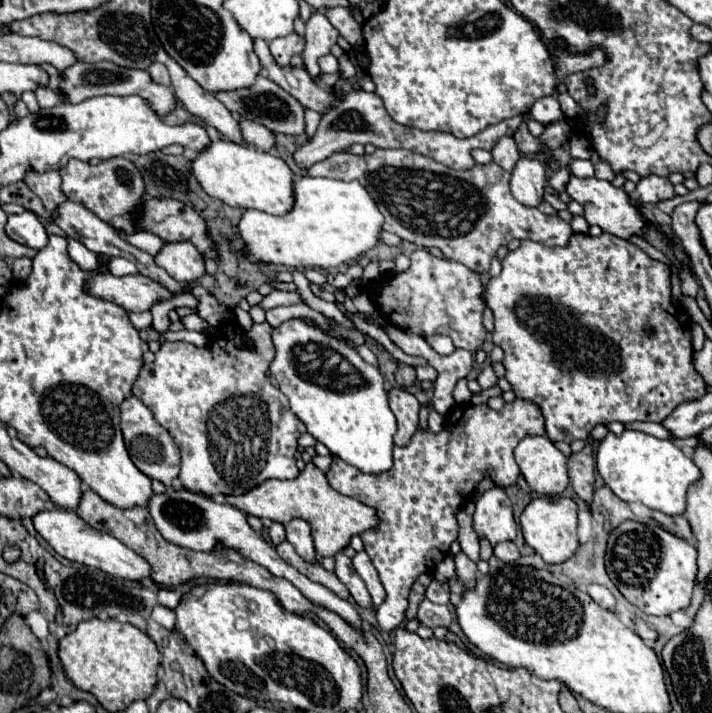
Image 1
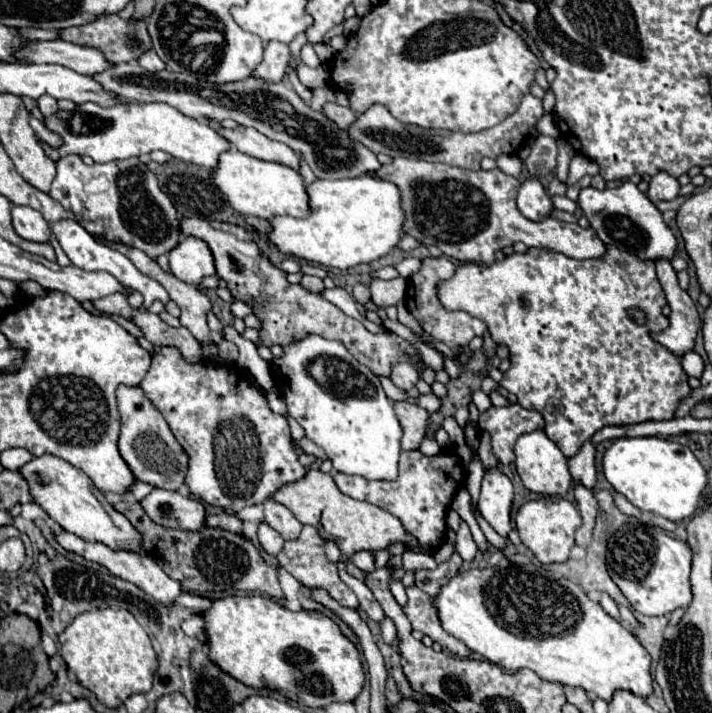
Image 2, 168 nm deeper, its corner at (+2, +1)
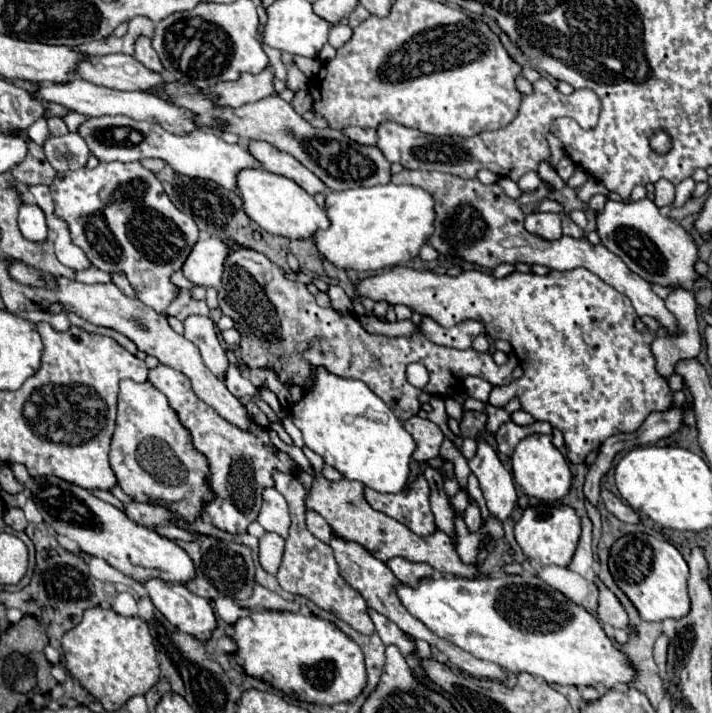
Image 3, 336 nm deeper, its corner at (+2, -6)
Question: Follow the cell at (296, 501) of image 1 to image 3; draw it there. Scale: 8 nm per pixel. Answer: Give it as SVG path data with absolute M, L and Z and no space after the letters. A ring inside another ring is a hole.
M306 446L302 450L315 471L314 482L312 482L310 492L306 496L306 508L314 510L322 518L326 518L326 522L330 524L334 536L338 536L342 540L362 544L362 548L366 548L370 554L376 554L388 542L388 558L402 556L402 558L406 558L410 562L428 562L430 566L434 566L444 576L446 574L456 574L456 576L466 576L466 578L476 576L476 566L474 564L466 566L466 564L460 562L456 550L452 548L450 538L444 532L436 530L434 534L424 536L424 538L416 536L402 522L398 522L398 520L370 508L368 502L362 496L362 490L364 490L362 482L352 482L352 480L332 482L332 480L326 480L322 476L323 465L325 464L322 457Z

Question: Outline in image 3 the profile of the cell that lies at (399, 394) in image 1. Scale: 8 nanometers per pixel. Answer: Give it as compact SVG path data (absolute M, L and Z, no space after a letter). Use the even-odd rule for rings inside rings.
M412 416L410 420L404 422L406 432L410 432L410 436L416 442L416 450L414 450L414 460L418 462L428 462L430 458L440 454L440 446L444 440L442 430L430 422L428 418L420 418L420 416Z

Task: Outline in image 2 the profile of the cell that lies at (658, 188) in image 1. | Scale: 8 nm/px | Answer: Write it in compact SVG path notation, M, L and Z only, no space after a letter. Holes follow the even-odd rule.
M658 173L652 177L650 181L650 189L648 189L648 199L652 203L658 203L658 201L670 201L670 199L676 199L678 197L678 191L680 191L680 183L668 175L668 173Z

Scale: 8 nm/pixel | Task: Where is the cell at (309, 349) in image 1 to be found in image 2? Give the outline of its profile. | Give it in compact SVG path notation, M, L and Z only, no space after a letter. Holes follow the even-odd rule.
M310 335L302 341L290 343L288 347L284 347L284 357L282 359L274 359L272 361L274 371L278 375L278 391L284 397L286 405L288 405L288 413L300 423L300 427L306 431L306 437L316 443L318 447L324 449L324 453L328 455L328 459L332 461L332 467L340 473L346 475L360 475L366 479L382 479L382 481L392 481L398 477L398 457L400 457L400 439L402 439L402 427L396 419L394 413L394 403L384 397L384 393L378 395L368 395L368 389L372 389L372 385L366 387L358 387L356 381L358 379L376 379L370 369L366 369L364 365L360 365L350 353L348 349L342 347L340 341L328 341L324 337L318 335ZM322 359L326 373L316 373L312 371L314 361ZM320 377L346 377L350 381L346 383L324 383L320 385Z

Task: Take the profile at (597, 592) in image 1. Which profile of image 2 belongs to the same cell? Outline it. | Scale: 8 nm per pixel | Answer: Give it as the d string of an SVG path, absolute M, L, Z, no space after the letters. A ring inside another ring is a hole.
M602 593L602 601L600 601L600 605L602 605L602 609L610 615L610 617L614 617L616 621L620 621L620 613L618 613L618 605L614 603L614 599L610 599L606 593Z

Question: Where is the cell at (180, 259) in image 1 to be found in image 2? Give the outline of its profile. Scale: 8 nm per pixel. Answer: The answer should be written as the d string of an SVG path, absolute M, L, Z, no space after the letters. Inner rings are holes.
M182 237L176 249L170 251L170 269L172 275L184 283L198 285L202 277L216 275L214 257L206 241L198 237Z

